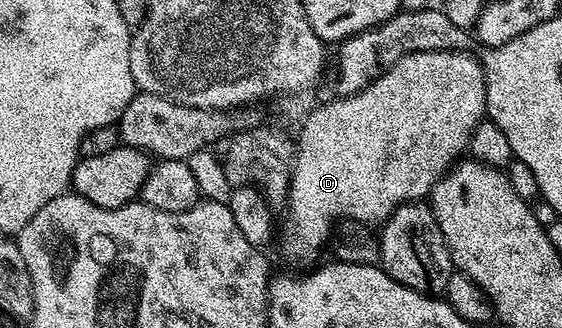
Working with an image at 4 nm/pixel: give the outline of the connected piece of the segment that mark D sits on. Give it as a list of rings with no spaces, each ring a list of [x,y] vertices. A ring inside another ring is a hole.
[[[466,50],[413,52],[400,58],[364,90],[333,99],[312,109],[296,135],[288,197],[290,213],[282,236],[282,244],[294,260],[316,259],[334,220],[341,216],[358,224],[382,226],[401,204],[429,197],[469,149],[470,136],[486,116],[486,79],[481,59],[469,56]]]

